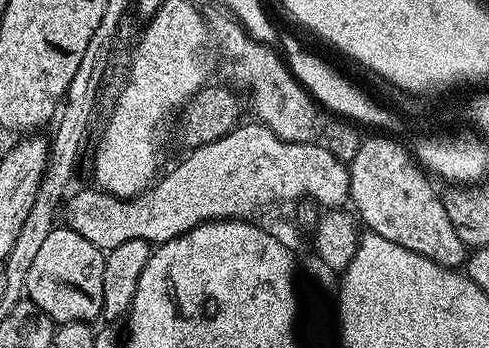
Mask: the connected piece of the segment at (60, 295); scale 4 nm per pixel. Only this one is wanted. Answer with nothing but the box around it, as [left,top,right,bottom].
[25,225,106,324]

